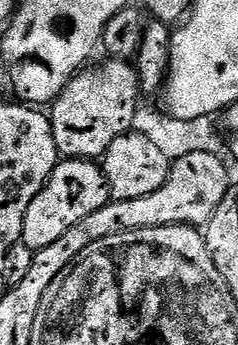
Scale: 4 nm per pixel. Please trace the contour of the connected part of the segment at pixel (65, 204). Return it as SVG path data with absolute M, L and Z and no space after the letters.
M59 159L58 165L52 170L40 194L32 198L32 206L28 206L28 214L24 214L21 243L35 250L52 246L52 242L56 242L56 238L61 238L66 231L72 230L76 222L84 222L88 214L100 210L100 206L109 204L111 199L106 176L95 161Z

